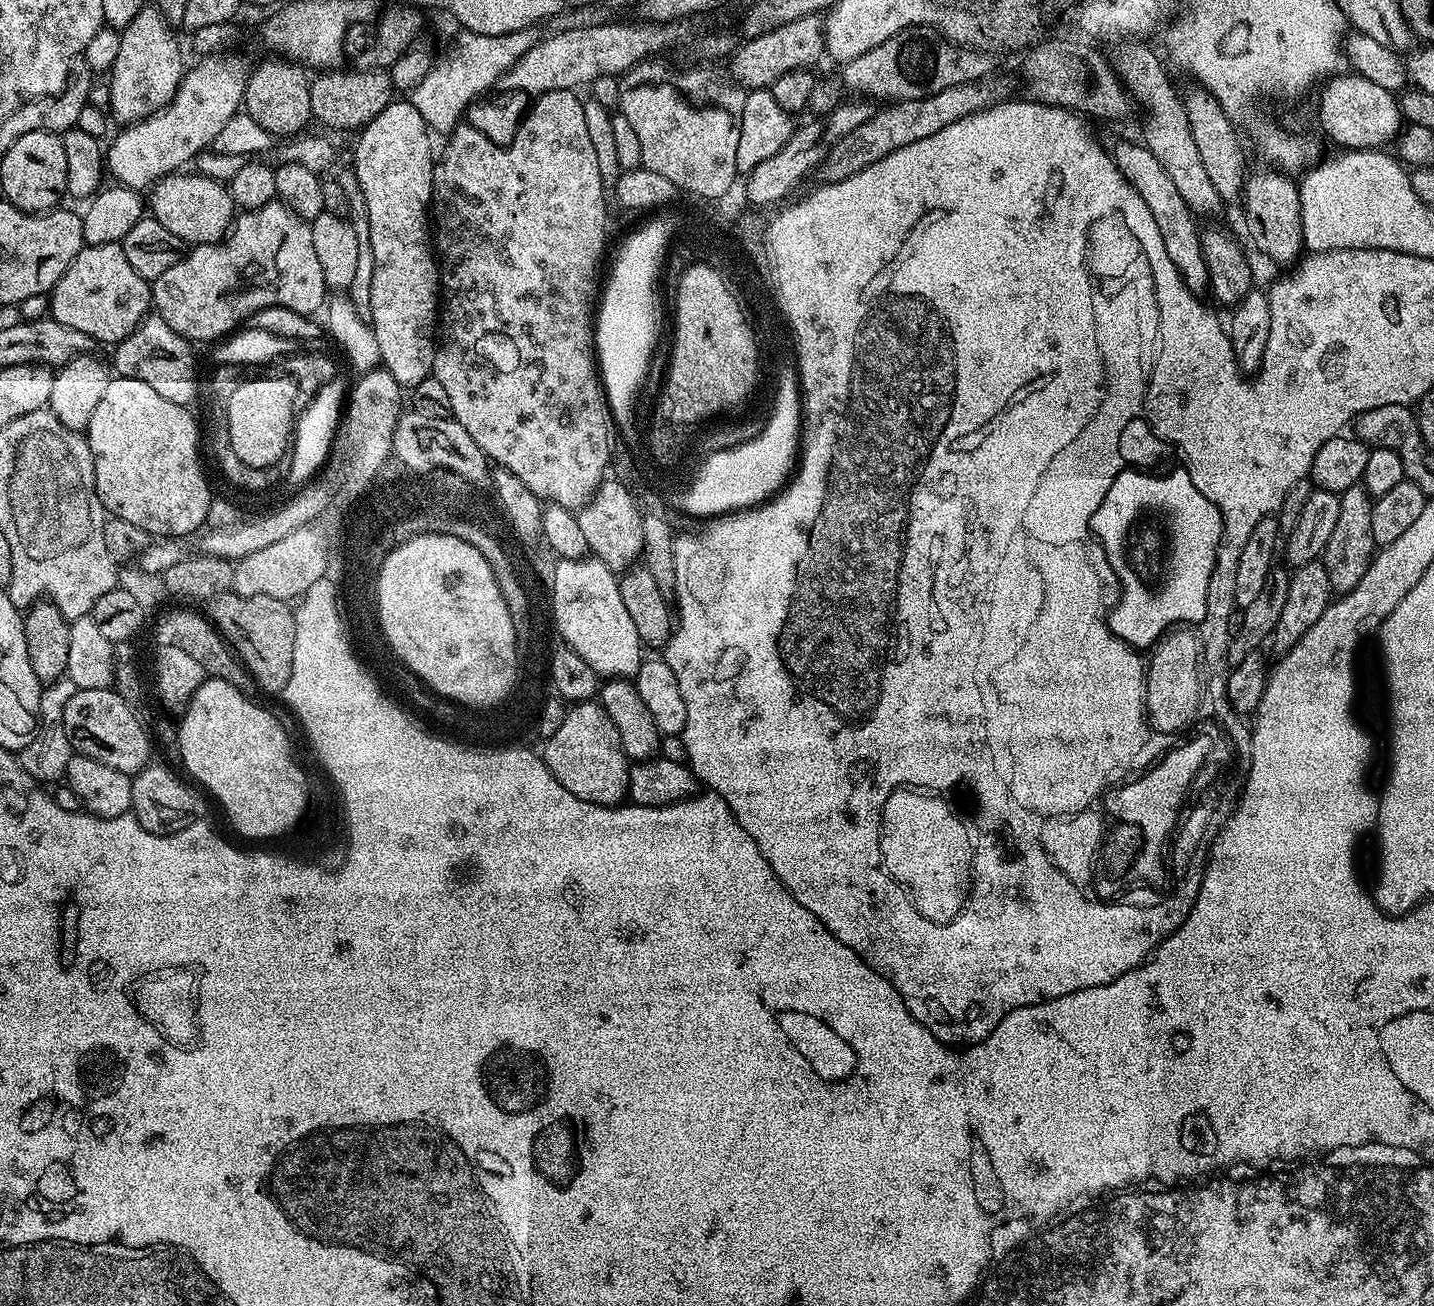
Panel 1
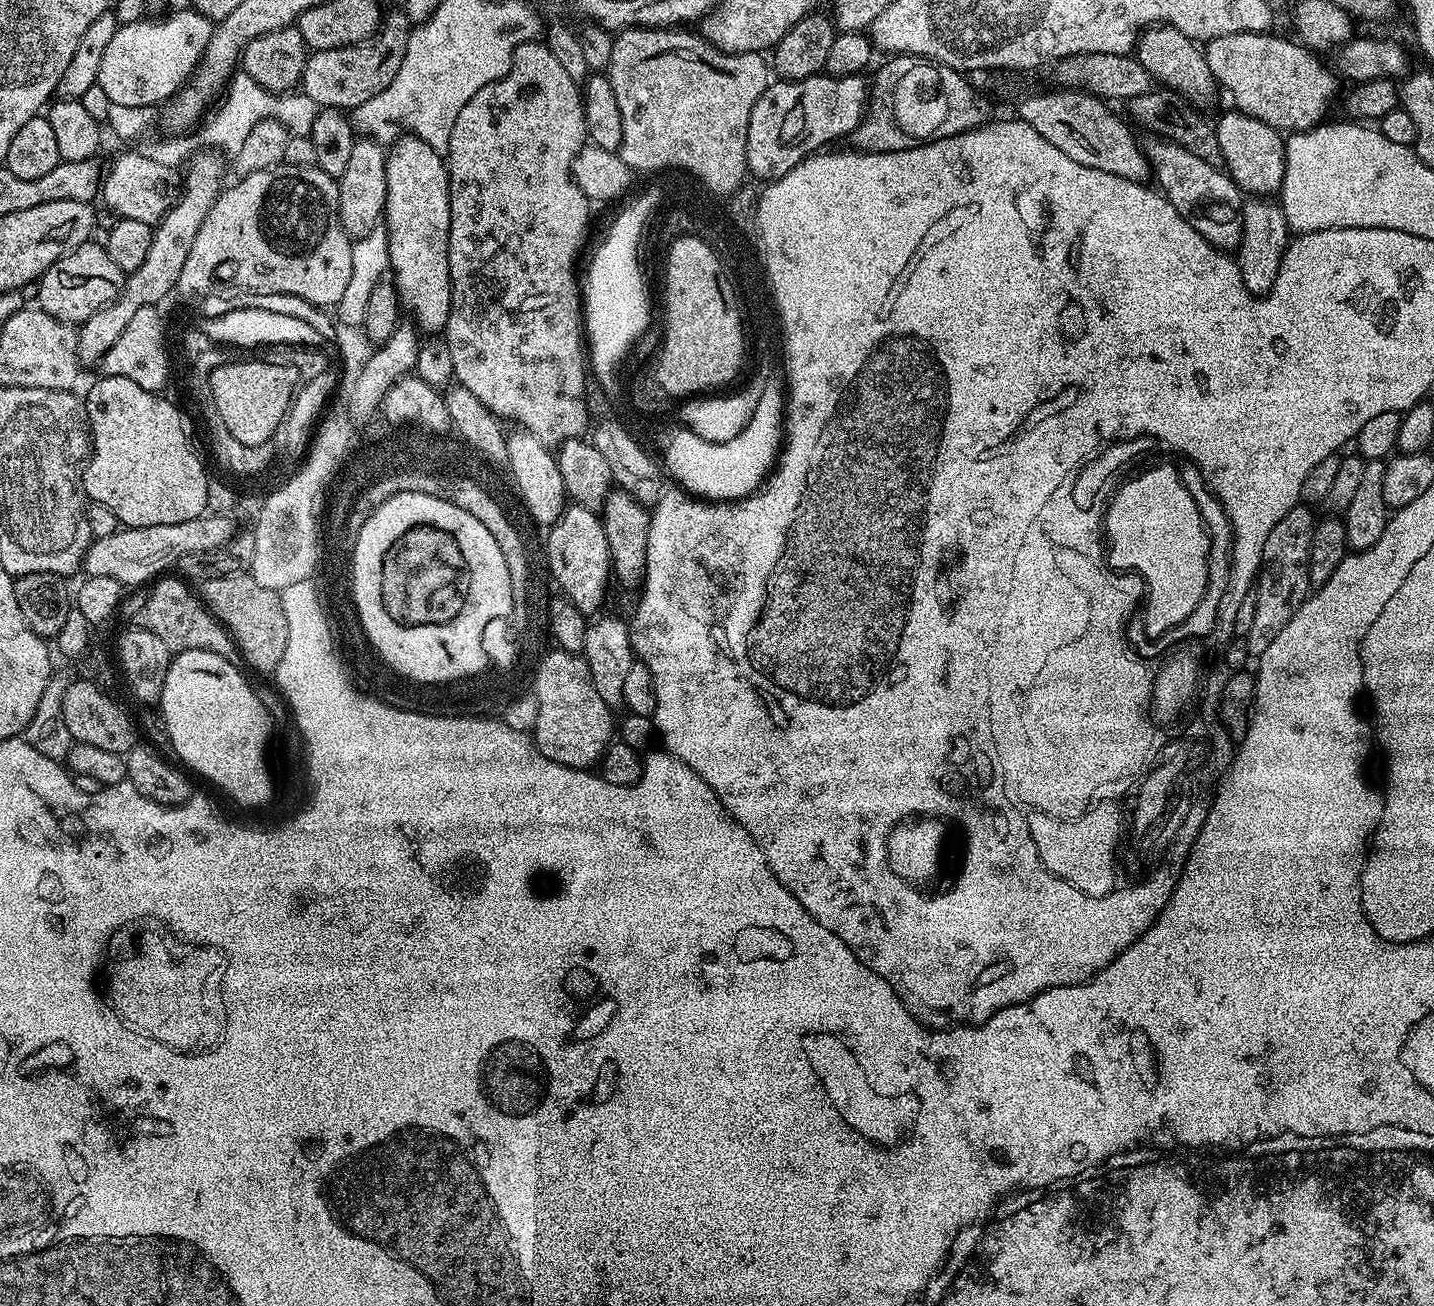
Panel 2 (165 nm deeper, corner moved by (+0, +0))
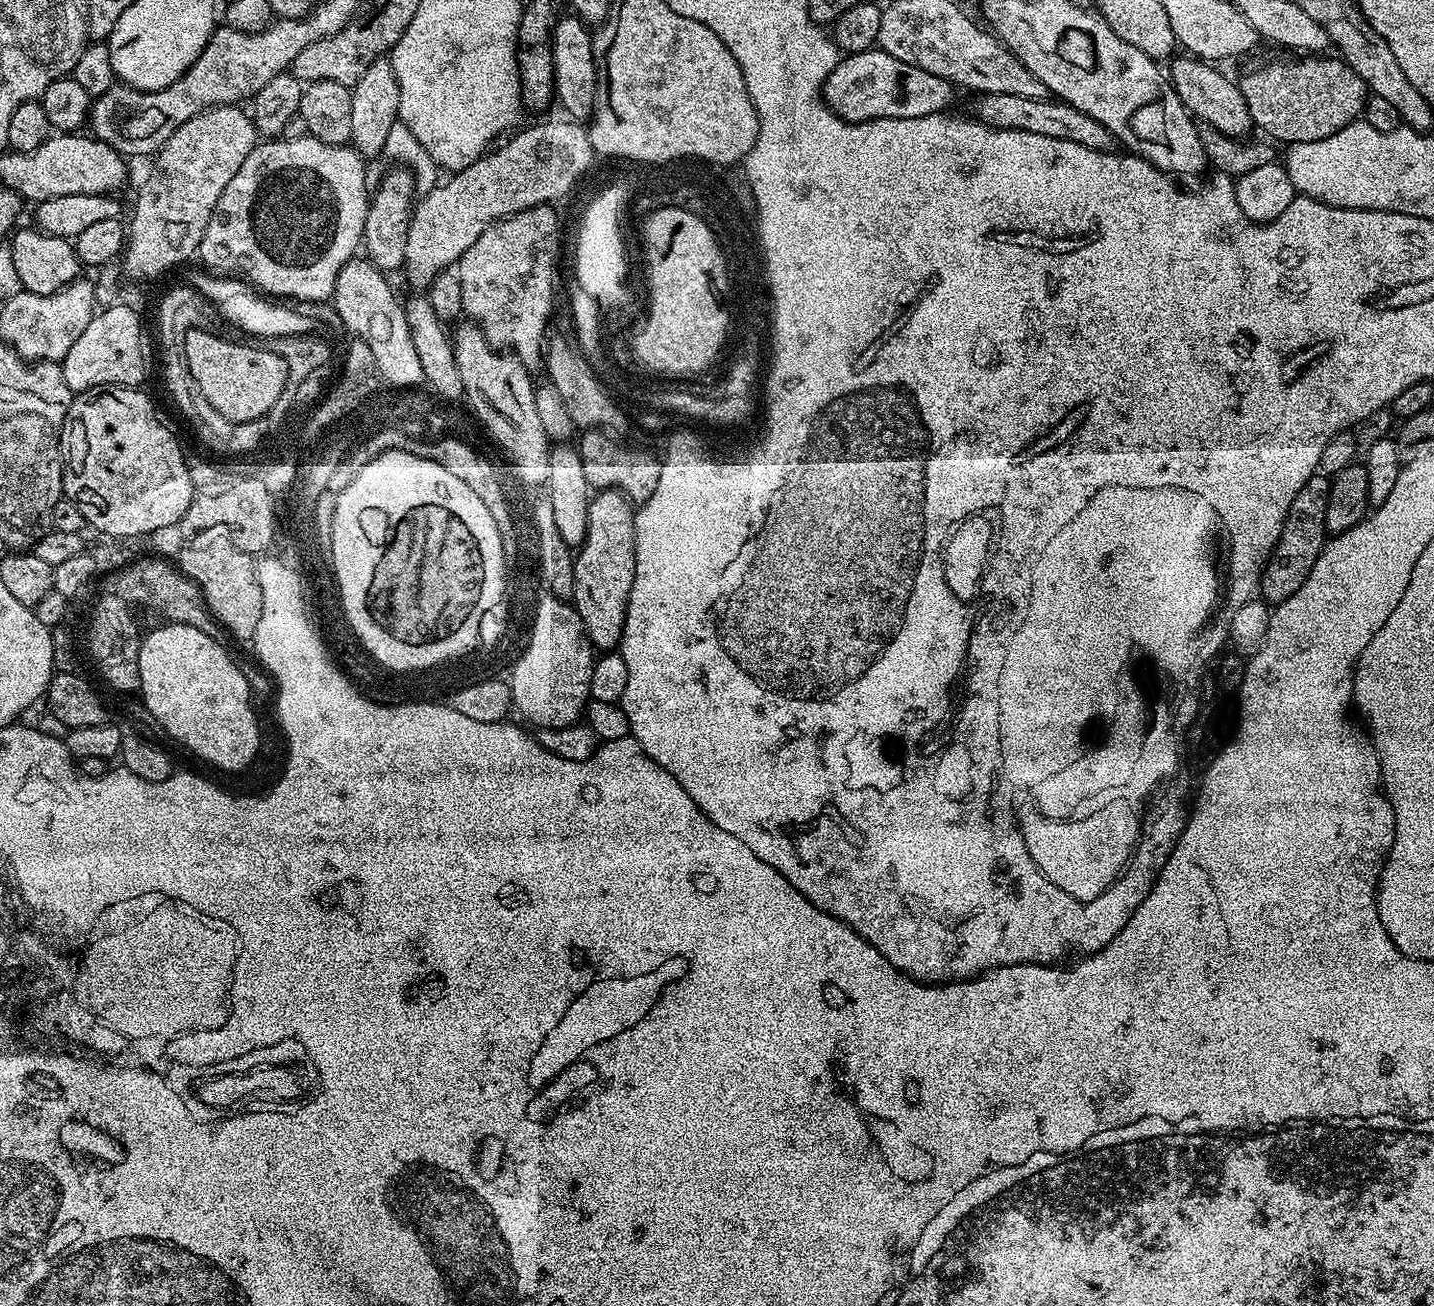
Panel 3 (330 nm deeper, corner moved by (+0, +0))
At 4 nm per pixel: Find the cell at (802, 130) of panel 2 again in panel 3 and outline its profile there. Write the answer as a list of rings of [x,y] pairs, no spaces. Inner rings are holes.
[[[877,46],[868,49],[867,52],[854,52],[841,58],[841,60],[834,66],[832,73],[826,78],[822,99],[837,116],[841,116],[842,119],[848,120],[852,124],[861,124],[867,120],[881,120],[882,118],[922,118],[923,116],[934,116],[947,113],[949,109],[951,109],[948,107],[952,104],[952,92],[954,93],[954,86],[946,78],[938,78],[938,74],[930,74],[926,70],[919,68],[919,66],[910,66],[910,62],[898,62],[898,58],[886,54],[879,48],[879,46]]]

